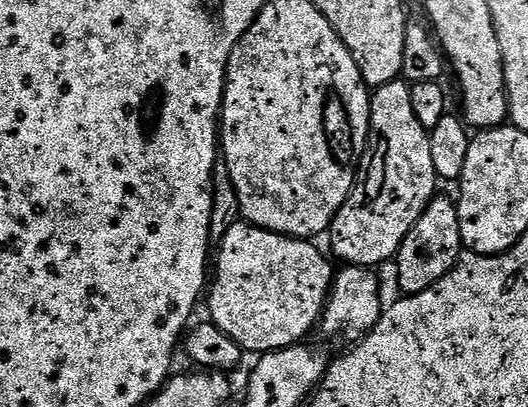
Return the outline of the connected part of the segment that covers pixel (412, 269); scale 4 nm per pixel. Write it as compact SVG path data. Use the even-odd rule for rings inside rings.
M435 195L430 201L398 251L398 288L402 296L415 296L428 290L428 286L440 282L440 278L444 278L452 271L464 251L457 203L451 197L449 200L442 195Z

